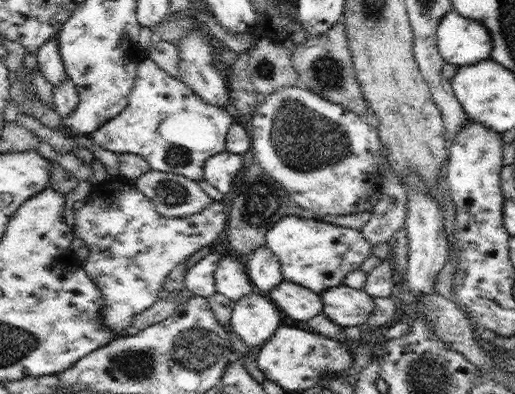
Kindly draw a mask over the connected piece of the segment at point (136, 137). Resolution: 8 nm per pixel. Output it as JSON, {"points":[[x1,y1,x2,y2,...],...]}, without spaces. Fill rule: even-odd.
{"points":[[150,58,137,65,136,80,127,107,89,135,101,147,116,154,134,153,146,159,152,170,184,175,197,182,204,178,205,162,226,150,226,136,235,123,227,110,207,103,179,78,163,71]]}

